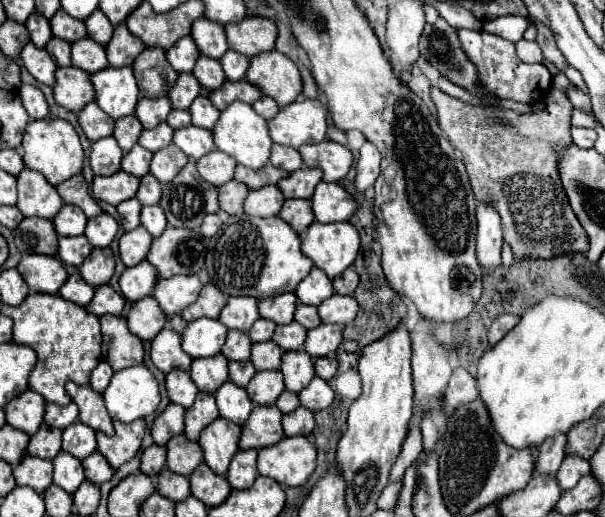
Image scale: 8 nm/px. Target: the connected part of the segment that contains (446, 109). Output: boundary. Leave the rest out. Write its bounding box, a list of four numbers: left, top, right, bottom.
[431,87,589,261]

